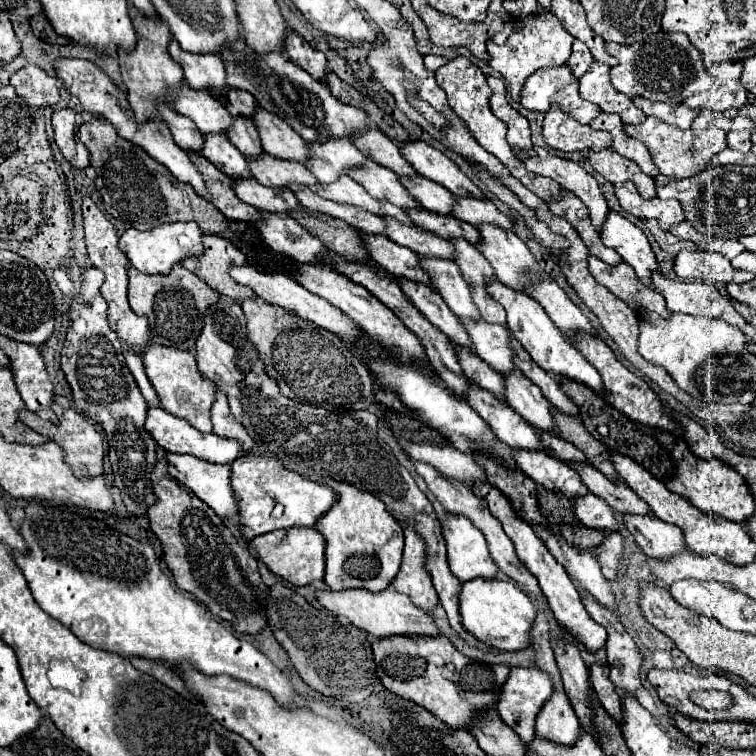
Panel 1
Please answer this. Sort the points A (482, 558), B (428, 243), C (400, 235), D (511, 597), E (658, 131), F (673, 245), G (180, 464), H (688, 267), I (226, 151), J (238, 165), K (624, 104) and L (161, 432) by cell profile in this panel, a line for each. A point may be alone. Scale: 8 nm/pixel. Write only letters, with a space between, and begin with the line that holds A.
A
B C
D
E
F
G
H
I J
K
L

